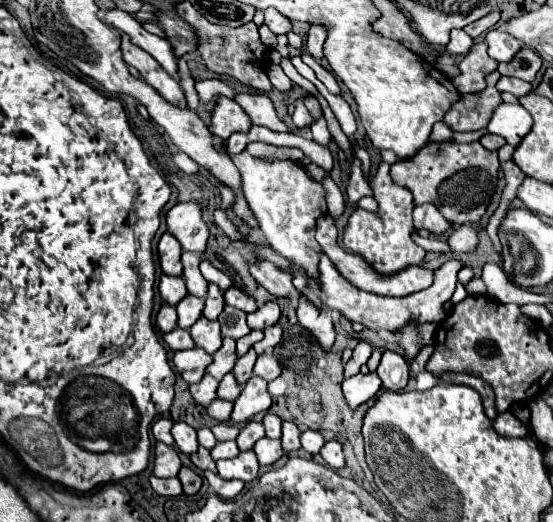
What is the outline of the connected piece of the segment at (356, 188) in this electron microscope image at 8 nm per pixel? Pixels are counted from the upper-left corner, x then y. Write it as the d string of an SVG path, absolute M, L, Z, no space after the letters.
M354 159L354 161L352 161L352 171L350 171L350 183L348 183L348 199L346 199L346 205L356 203L356 201L358 201L360 197L364 197L364 195L372 195L366 177L364 177L362 173L358 173L358 171L362 171L360 159Z

